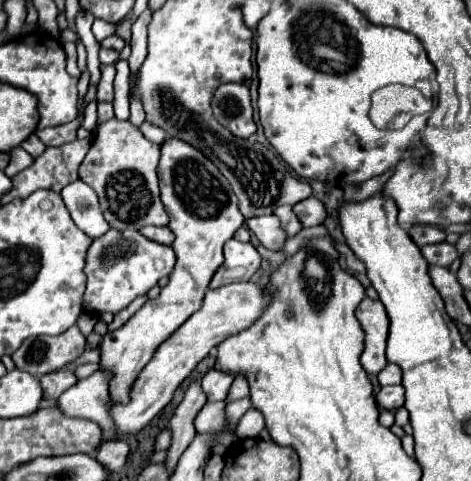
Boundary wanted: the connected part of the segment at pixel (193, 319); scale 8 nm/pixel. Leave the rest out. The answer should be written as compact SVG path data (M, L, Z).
M236 282L228 286L220 286L216 290L208 290L200 310L196 310L168 340L164 340L146 368L138 374L136 382L130 388L130 402L126 404L112 404L110 416L114 420L116 432L104 434L102 440L126 440L128 434L136 434L142 430L170 400L178 384L196 368L196 364L208 356L208 352L218 346L228 336L248 328L256 316L268 304L268 294L254 282Z

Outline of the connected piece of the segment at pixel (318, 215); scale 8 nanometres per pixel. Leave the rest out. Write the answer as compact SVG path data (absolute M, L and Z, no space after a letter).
M310 196L308 200L302 200L300 204L292 206L294 214L298 216L298 220L302 222L302 228L312 228L324 222L326 218L326 210L324 204L320 200L316 200L314 196Z

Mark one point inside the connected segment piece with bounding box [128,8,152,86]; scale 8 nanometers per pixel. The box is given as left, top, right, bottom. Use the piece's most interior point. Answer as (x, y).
(139, 38)

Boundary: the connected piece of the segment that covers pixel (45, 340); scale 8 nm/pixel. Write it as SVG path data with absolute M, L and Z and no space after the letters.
M76 326L58 336L26 338L22 346L12 354L18 370L24 370L36 378L60 370L74 362L86 350L86 338Z

